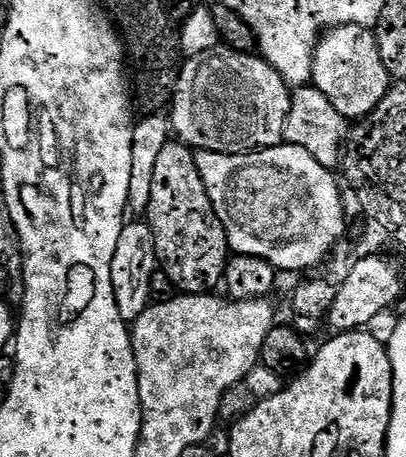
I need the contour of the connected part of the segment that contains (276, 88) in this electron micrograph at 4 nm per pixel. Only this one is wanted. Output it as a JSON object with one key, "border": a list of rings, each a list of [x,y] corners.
{"border":[[[219,46],[210,52],[189,57],[188,64],[198,68],[194,72],[194,81],[191,82],[190,88],[182,86],[175,91],[172,107],[168,112],[173,135],[181,143],[194,150],[212,150],[229,156],[242,156],[245,152],[260,152],[264,148],[276,148],[283,143],[292,92],[277,70],[261,55],[237,52]]]}

